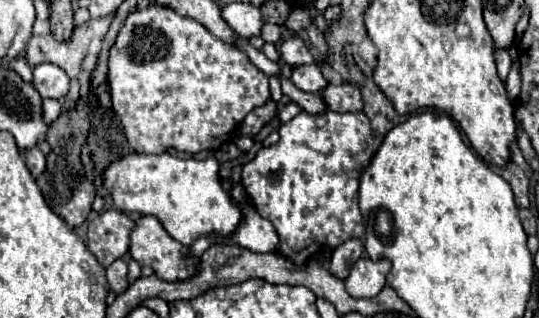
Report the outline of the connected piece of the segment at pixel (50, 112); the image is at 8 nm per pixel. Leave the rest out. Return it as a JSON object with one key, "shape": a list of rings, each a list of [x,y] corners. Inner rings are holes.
{"shape":[[[44,100],[42,106],[44,106],[44,120],[46,120],[46,124],[52,124],[62,112],[62,102],[60,100]]]}

